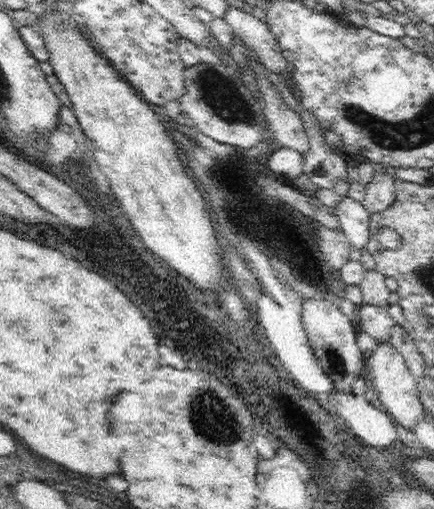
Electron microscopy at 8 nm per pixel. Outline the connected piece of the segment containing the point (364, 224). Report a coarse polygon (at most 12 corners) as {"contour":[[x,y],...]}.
{"contour":[[346,197],[334,210],[353,250],[370,240],[370,216]]}

